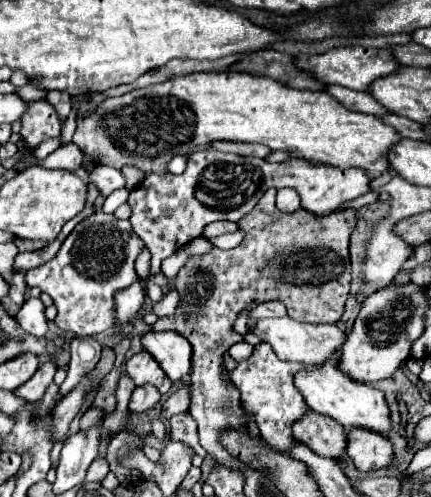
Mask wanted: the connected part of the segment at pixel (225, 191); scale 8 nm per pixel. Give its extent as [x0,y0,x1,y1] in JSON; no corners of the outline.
[129,148,371,276]

